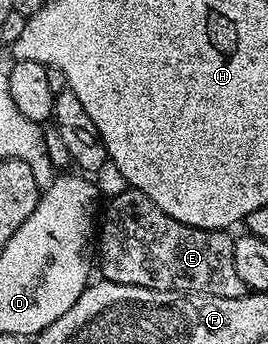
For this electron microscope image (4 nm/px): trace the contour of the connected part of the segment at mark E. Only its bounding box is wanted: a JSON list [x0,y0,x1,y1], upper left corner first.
[96,186,248,297]

